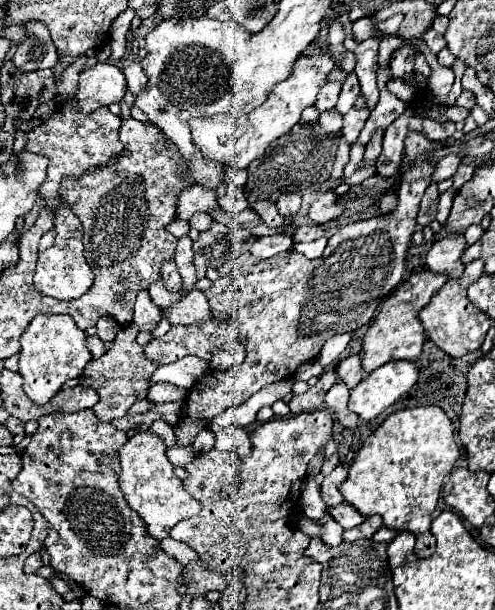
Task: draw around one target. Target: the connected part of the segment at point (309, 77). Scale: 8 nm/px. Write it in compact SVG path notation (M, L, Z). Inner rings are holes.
M319 55L319 57L299 57L291 75L279 83L269 99L257 107L255 111L241 115L235 121L221 121L211 131L211 119L197 119L193 121L193 139L195 145L201 149L201 153L213 161L219 161L223 165L229 165L233 169L245 169L253 159L263 155L267 147L277 141L281 135L285 135L301 117L301 111L309 105L315 105L319 89L327 83L327 75L333 71L335 63L331 55Z

